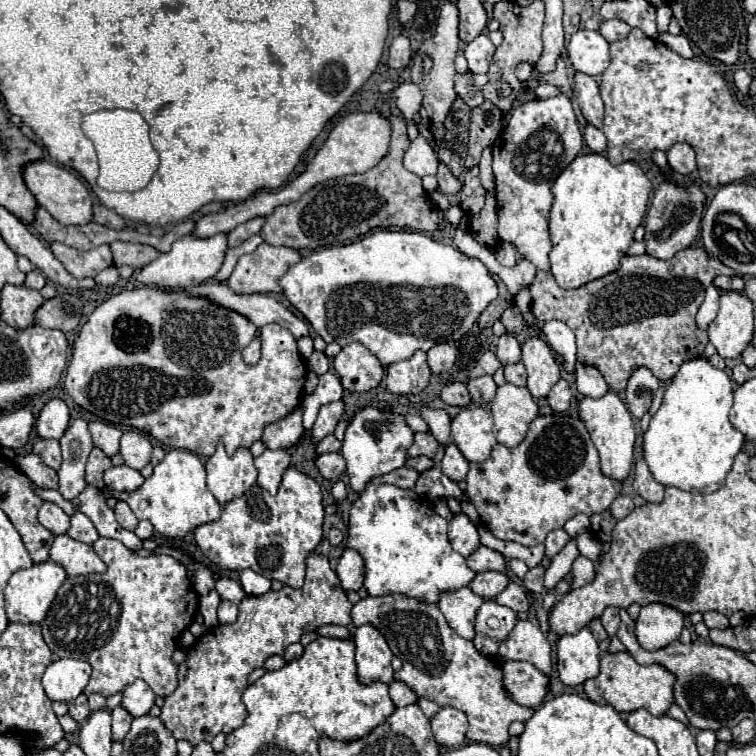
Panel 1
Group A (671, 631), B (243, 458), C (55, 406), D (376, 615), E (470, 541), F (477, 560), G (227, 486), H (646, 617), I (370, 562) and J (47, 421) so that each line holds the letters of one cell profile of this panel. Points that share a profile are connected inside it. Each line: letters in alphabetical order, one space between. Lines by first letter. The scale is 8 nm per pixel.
A H
B G
C J
D
E
F
I

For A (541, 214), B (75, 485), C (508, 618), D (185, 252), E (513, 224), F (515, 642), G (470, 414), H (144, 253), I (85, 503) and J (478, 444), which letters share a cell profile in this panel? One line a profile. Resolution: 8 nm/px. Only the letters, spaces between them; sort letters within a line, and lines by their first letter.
A E
B
C
D
F
G J
H
I

